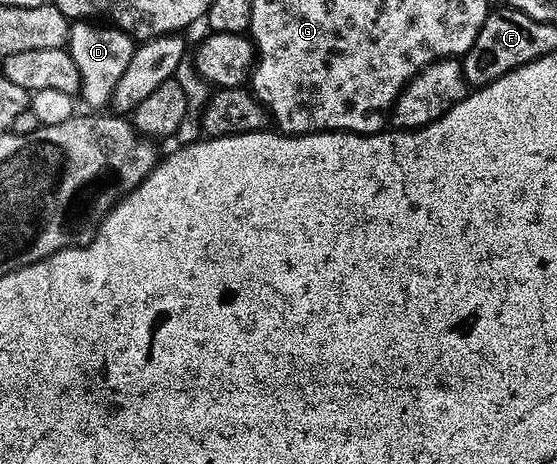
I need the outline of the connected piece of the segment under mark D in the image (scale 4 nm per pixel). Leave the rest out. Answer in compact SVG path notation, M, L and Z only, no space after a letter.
M87 20L73 22L69 26L66 49L74 58L75 65L78 66L81 98L92 106L89 108L102 109L111 102L113 91L130 63L136 43L131 35L115 25L94 23L97 22Z

